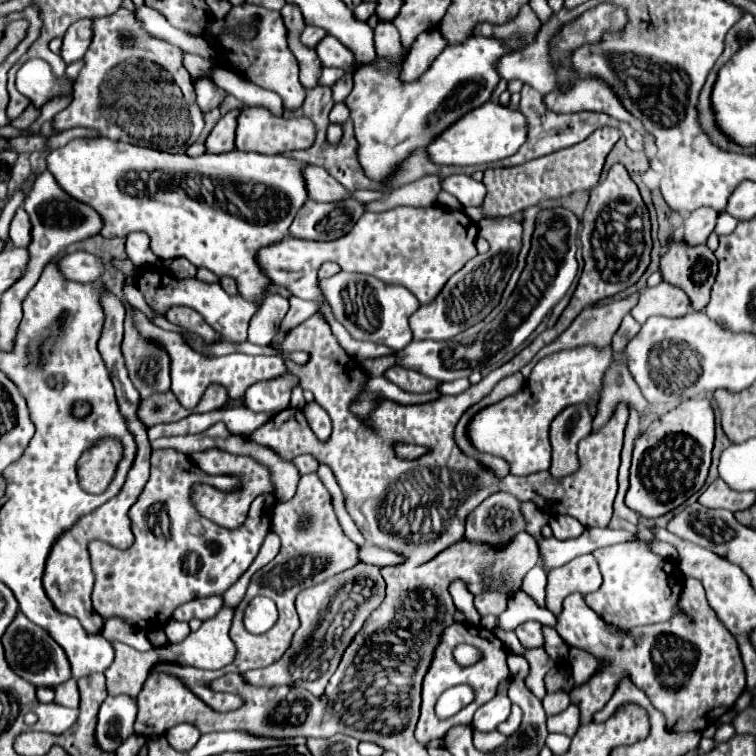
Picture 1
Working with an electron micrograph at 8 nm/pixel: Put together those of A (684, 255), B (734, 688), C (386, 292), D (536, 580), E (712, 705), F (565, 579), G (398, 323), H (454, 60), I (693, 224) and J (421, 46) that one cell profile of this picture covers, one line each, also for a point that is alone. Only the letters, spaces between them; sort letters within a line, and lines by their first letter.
A
B E
C G
D
F
H
I
J

